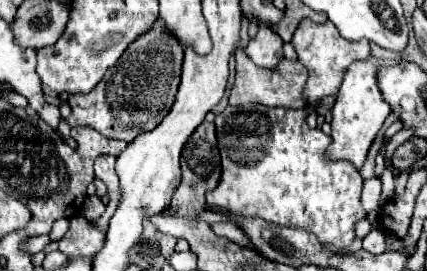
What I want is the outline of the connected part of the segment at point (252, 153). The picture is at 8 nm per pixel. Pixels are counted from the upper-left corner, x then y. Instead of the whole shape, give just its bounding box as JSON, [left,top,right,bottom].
[207,106,367,252]

